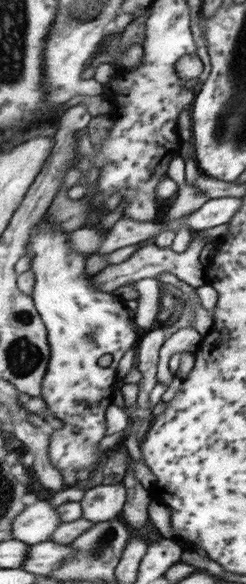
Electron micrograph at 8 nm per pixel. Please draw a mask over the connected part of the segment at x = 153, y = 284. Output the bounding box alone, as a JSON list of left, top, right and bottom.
[132,277,161,332]

